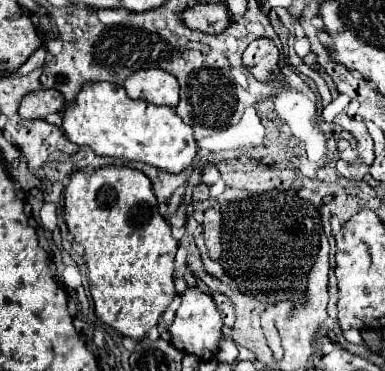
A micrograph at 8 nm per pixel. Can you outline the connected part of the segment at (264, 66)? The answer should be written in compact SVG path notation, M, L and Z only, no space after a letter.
M259 38L251 42L243 54L243 66L249 68L249 72L257 78L267 82L271 78L271 72L277 72L277 58L279 50L273 44L273 40Z

